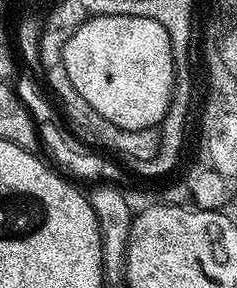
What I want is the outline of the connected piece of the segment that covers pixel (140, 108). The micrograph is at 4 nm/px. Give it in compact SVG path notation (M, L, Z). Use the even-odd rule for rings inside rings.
M92 16L69 38L63 61L69 82L101 118L127 131L162 123L175 89L177 65L161 22L144 16Z

